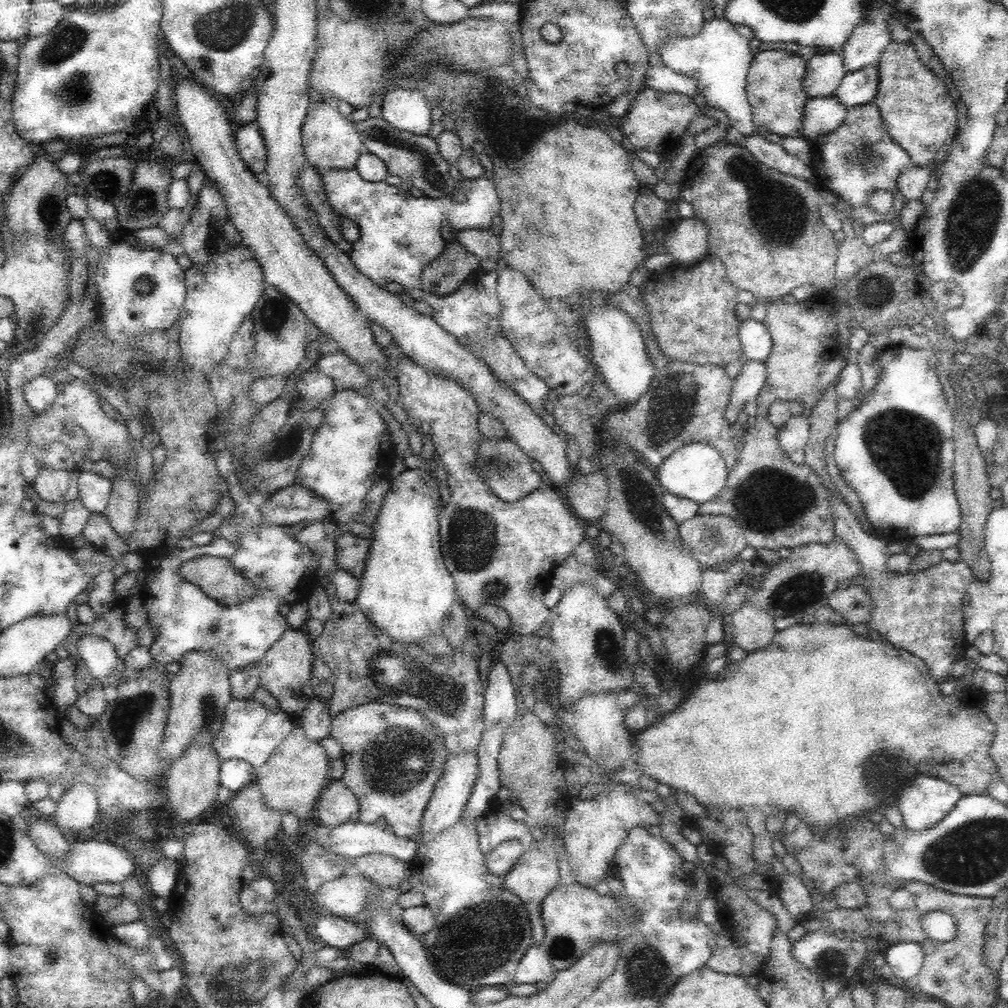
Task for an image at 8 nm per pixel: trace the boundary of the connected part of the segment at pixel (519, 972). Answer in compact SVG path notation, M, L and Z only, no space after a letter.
M532 943L516 967L514 982L516 984L550 982L555 977L555 972L544 947L538 943Z

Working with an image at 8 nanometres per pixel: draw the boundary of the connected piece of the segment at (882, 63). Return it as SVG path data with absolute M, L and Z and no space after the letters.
M888 42L880 54L877 68L879 86L874 103L878 105L888 135L904 148L914 164L927 167L946 140L957 134L956 103L944 81L918 59L912 42Z

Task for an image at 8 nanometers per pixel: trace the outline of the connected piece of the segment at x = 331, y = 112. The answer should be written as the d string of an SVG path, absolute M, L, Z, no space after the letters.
M316 101L308 111L301 130L301 139L307 164L318 170L321 175L324 171L346 170L355 168L357 160L363 151L364 144L359 140L359 132L352 121L346 119L337 109L336 104L328 101Z

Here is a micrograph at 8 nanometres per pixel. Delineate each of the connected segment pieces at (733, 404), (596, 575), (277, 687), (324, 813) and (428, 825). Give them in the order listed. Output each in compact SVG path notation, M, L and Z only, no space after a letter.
M748 361L742 365L742 370L735 378L733 395L728 408L726 408L726 419L734 423L738 415L751 402L759 398L761 388L767 377L767 366L764 361Z
M568 555L552 573L551 586L556 586L563 594L577 584L584 583L607 599L616 589L614 574L602 576L603 571L580 563L575 555Z
M288 629L266 651L259 660L260 684L278 700L280 710L289 714L295 721L307 708L311 698L315 697L311 687L311 674L315 654L311 651L311 636L307 631Z
M331 780L320 793L314 808L315 823L332 829L349 821L358 821L359 803L342 780Z
M477 751L449 754L444 766L443 776L438 780L431 796L431 802L424 812L420 836L436 836L436 834L440 834L440 832L461 820L468 805L468 799L474 790L474 786L476 786L478 774L480 774L480 761L478 761Z

